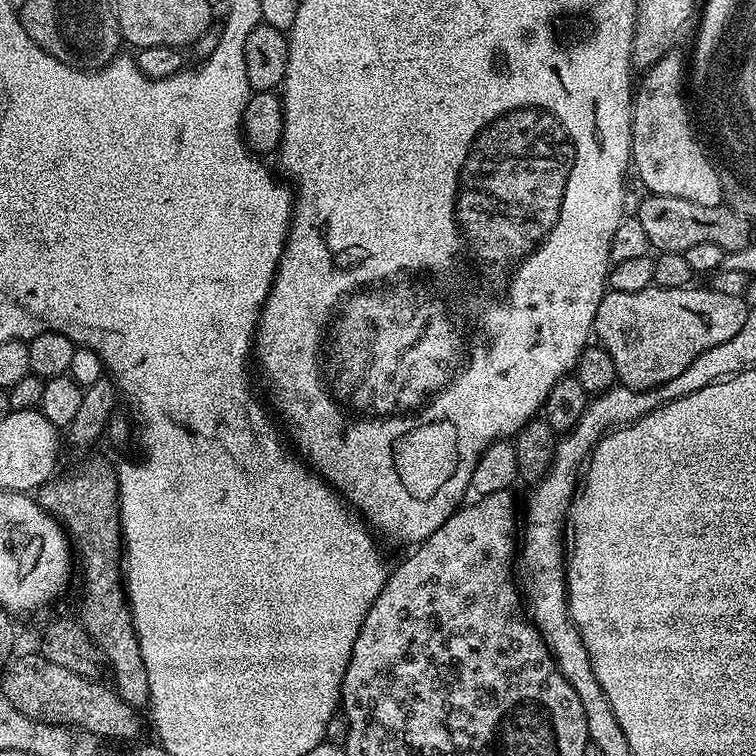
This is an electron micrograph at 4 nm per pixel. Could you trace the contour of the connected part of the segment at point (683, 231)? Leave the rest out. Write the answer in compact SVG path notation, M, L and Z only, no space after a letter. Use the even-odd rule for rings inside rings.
M651 194L645 197L640 209L634 212L634 218L642 222L642 230L646 230L648 243L657 253L683 253L690 250L690 246L698 246L702 242L711 242L725 253L733 252L742 250L753 239L751 228L753 225L723 203L718 206L698 206L698 202L690 202L686 198Z

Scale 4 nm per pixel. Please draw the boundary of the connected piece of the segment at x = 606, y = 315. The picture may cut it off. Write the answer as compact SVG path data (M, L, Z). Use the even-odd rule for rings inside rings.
M710 286L657 288L634 294L605 291L598 306L594 336L610 354L617 381L625 388L647 390L670 382L682 374L706 350L730 342L746 326L749 306L743 296L722 294Z

